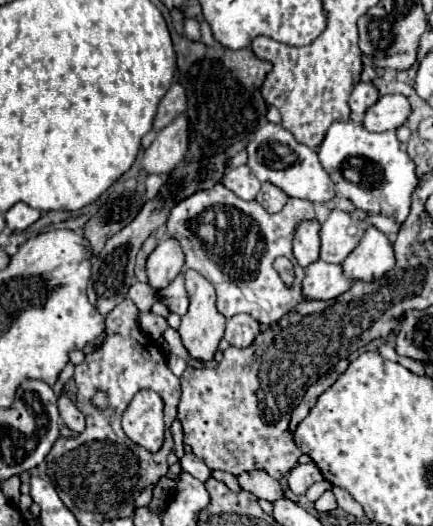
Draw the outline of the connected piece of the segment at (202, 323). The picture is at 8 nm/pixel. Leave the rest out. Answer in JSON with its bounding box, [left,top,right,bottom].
[179,269,227,361]

